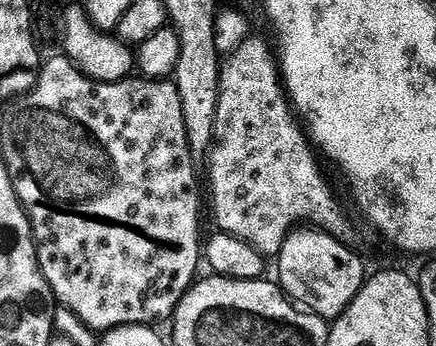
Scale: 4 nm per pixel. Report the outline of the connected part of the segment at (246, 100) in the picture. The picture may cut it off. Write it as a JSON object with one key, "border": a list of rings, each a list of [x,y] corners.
{"border":[[[247,37],[224,59],[212,154],[209,186],[213,189],[213,218],[218,231],[232,234],[264,256],[276,256],[285,239],[302,224],[335,238],[344,238],[345,218],[341,218],[341,210],[337,210],[337,202],[333,202],[333,186],[328,183],[322,159],[283,85],[278,55],[275,50],[273,54],[265,38]]]}

